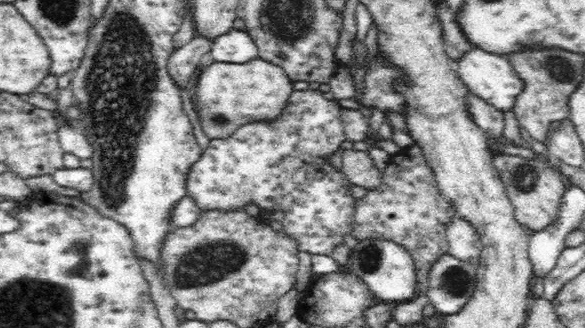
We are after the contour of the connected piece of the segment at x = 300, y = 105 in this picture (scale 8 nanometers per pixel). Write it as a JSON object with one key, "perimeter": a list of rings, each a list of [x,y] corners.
{"perimeter":[[[295,90],[280,119],[246,123],[229,138],[212,138],[202,157],[190,167],[186,178],[186,197],[194,199],[198,209],[204,212],[224,210],[230,214],[248,203],[270,209],[272,213],[284,211],[286,217],[281,221],[284,232],[294,238],[296,246],[300,243],[300,251],[308,251],[312,255],[331,255],[351,235],[356,199],[346,187],[346,176],[340,171],[332,171],[326,161],[338,149],[338,145],[347,140],[341,120],[343,103],[328,101],[322,95],[319,90]]]}

